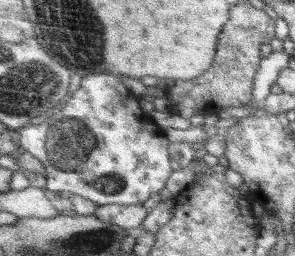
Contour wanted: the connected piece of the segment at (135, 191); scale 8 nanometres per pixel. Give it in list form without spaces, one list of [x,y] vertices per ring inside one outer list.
[[[91,74],[85,76],[79,90],[75,90],[59,110],[53,110],[55,116],[45,120],[45,126],[33,126],[33,122],[19,131],[21,140],[18,145],[22,151],[29,151],[38,158],[46,170],[45,190],[54,190],[58,195],[77,194],[92,201],[97,206],[141,205],[147,198],[153,198],[159,190],[165,188],[165,180],[173,172],[169,162],[169,140],[163,130],[153,122],[147,122],[147,116],[139,110],[137,98],[121,84],[113,74]]]

